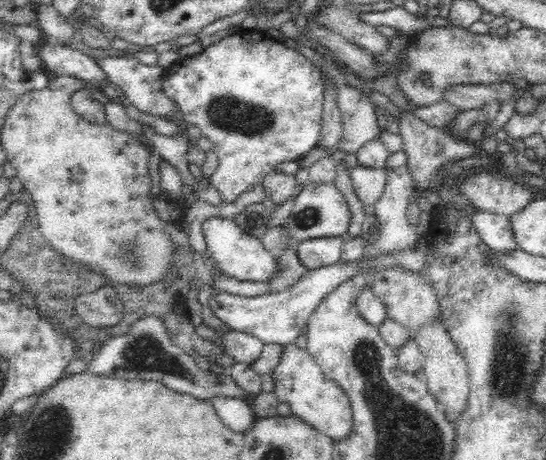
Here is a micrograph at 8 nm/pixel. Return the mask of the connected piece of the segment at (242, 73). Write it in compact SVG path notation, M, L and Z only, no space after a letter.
M241 30L222 38L220 41L216 41L207 48L203 48L199 54L184 58L180 57L179 60L165 69L163 89L166 96L176 102L176 106L180 107L183 120L188 124L198 126L201 130L201 136L208 138L210 149L217 154L218 166L210 176L209 182L220 192L221 198L226 202L232 203L250 186L262 184L264 176L276 170L276 164L299 159L307 152L310 152L312 148L317 146L321 135L324 100L324 83L321 71L296 49L284 45L283 41L277 41L261 30Z

